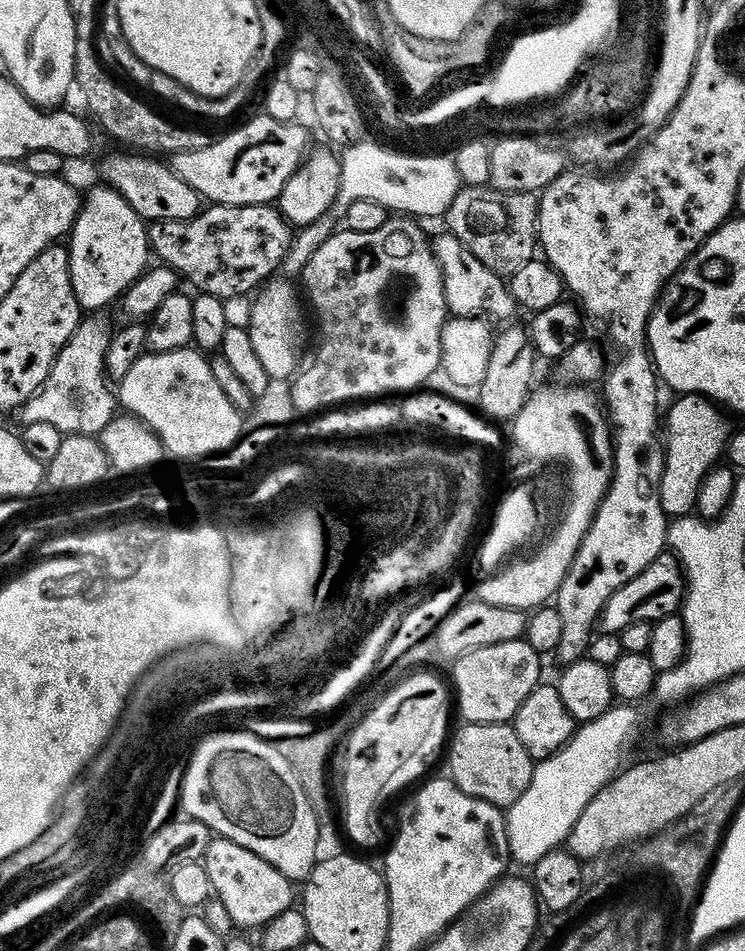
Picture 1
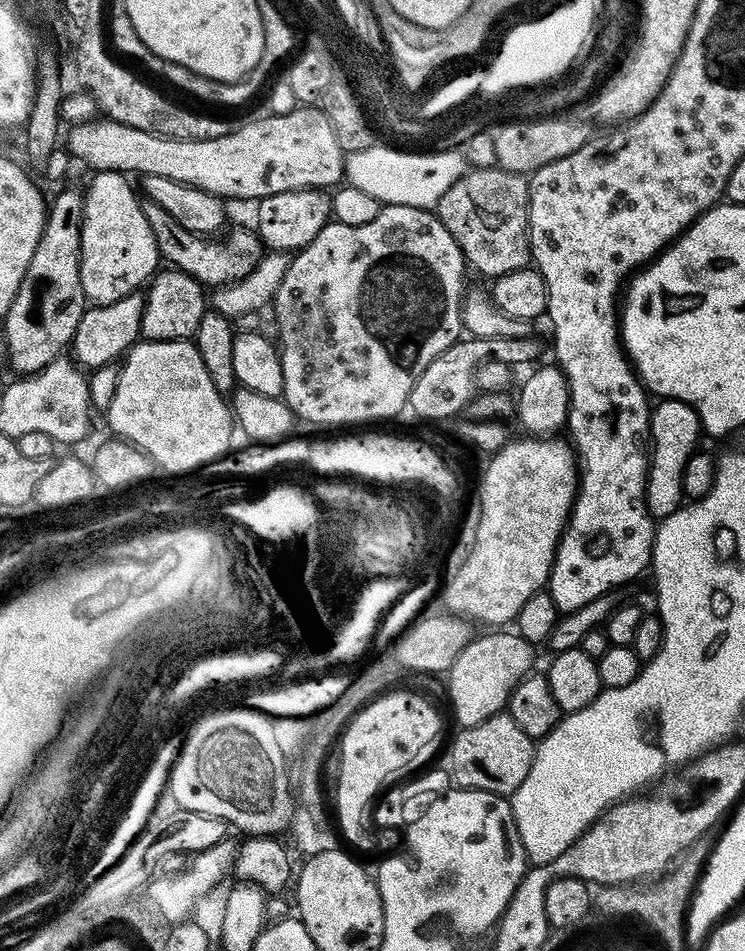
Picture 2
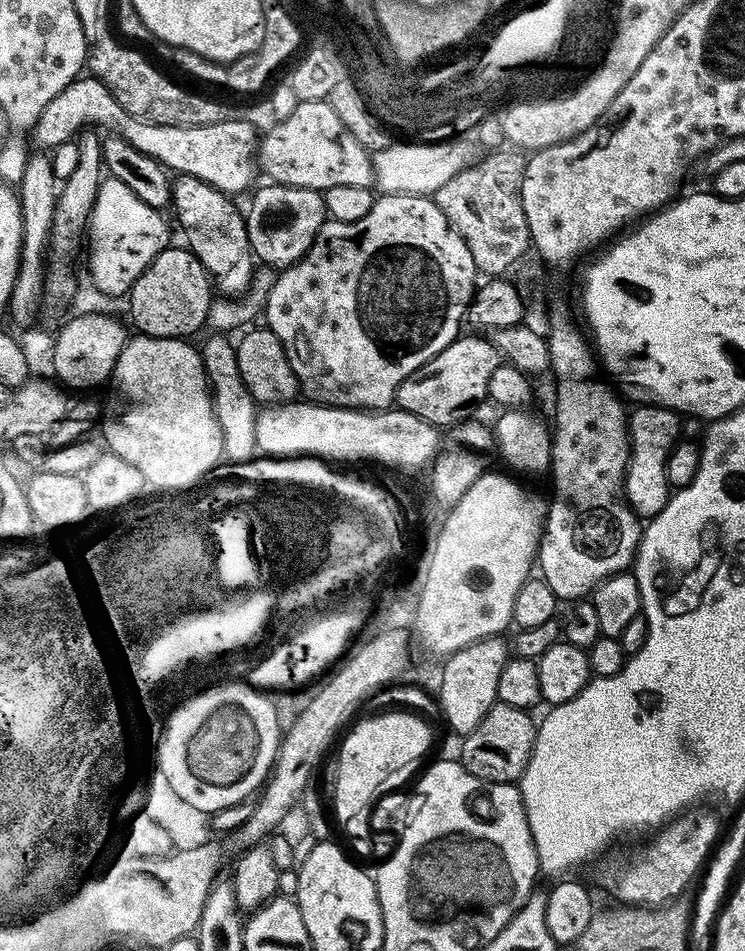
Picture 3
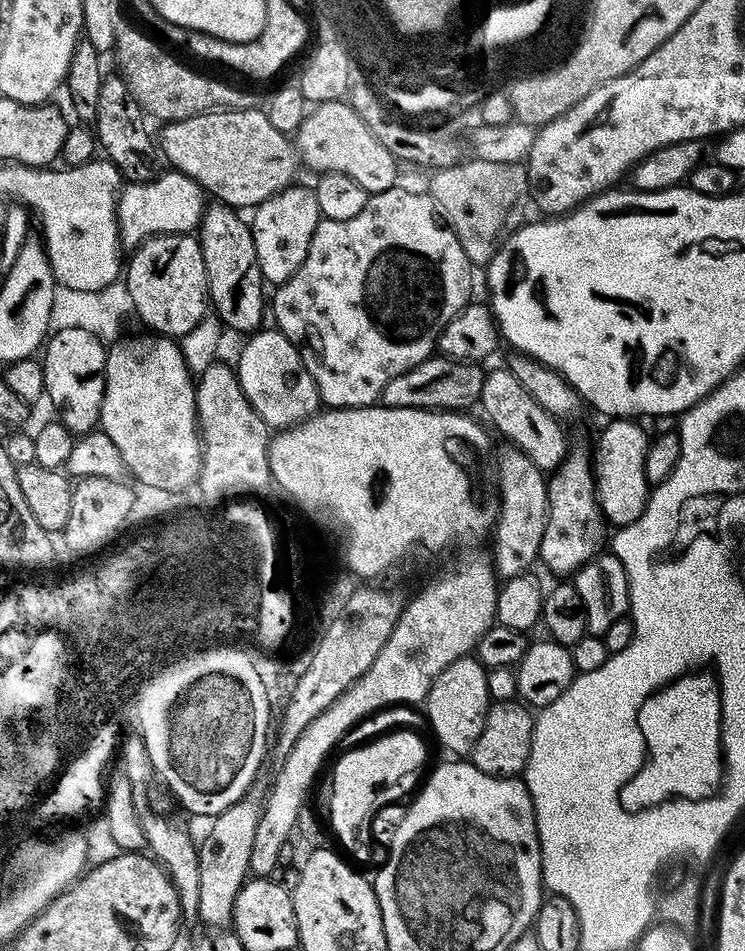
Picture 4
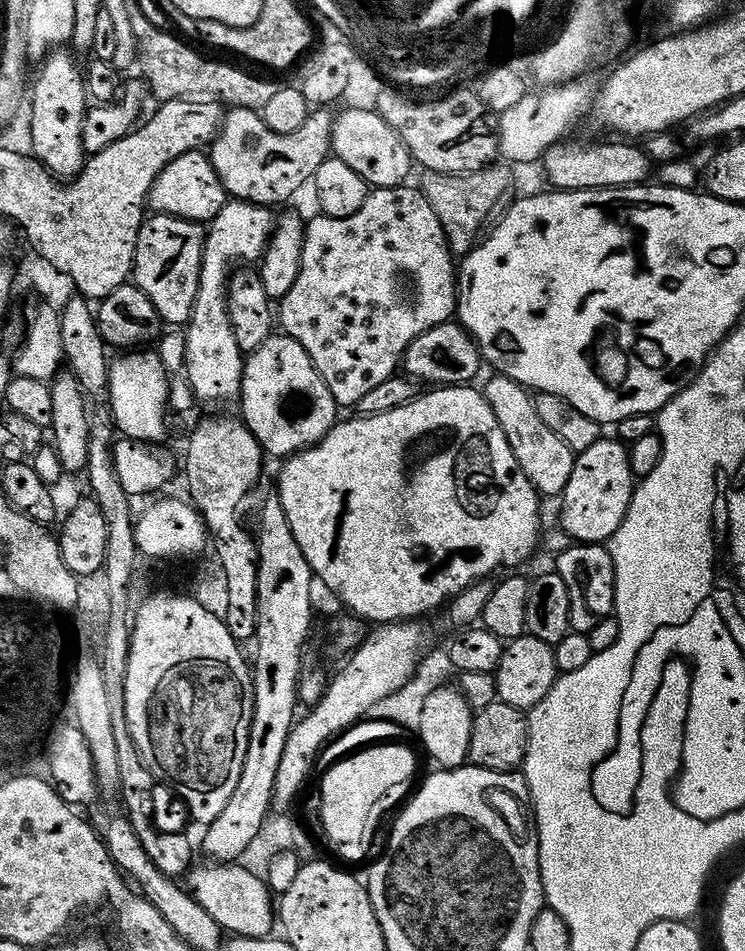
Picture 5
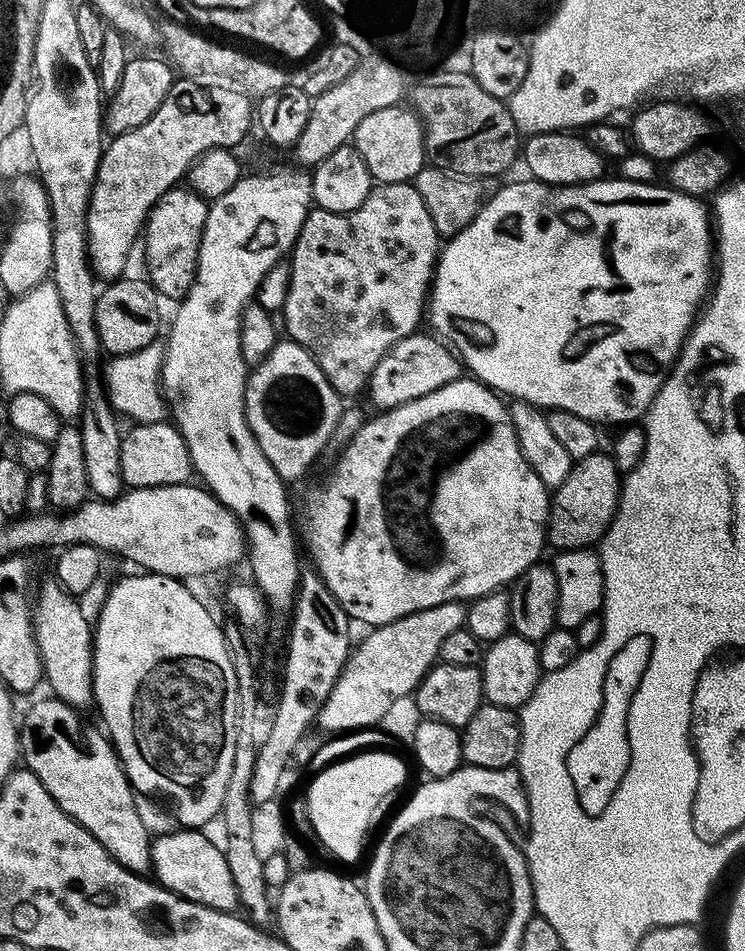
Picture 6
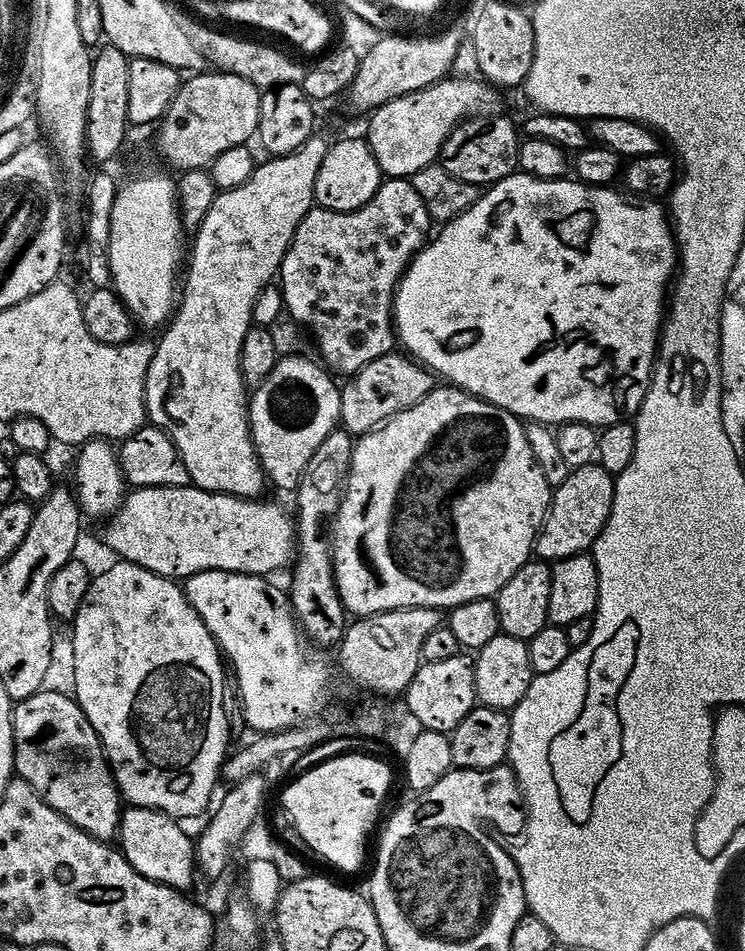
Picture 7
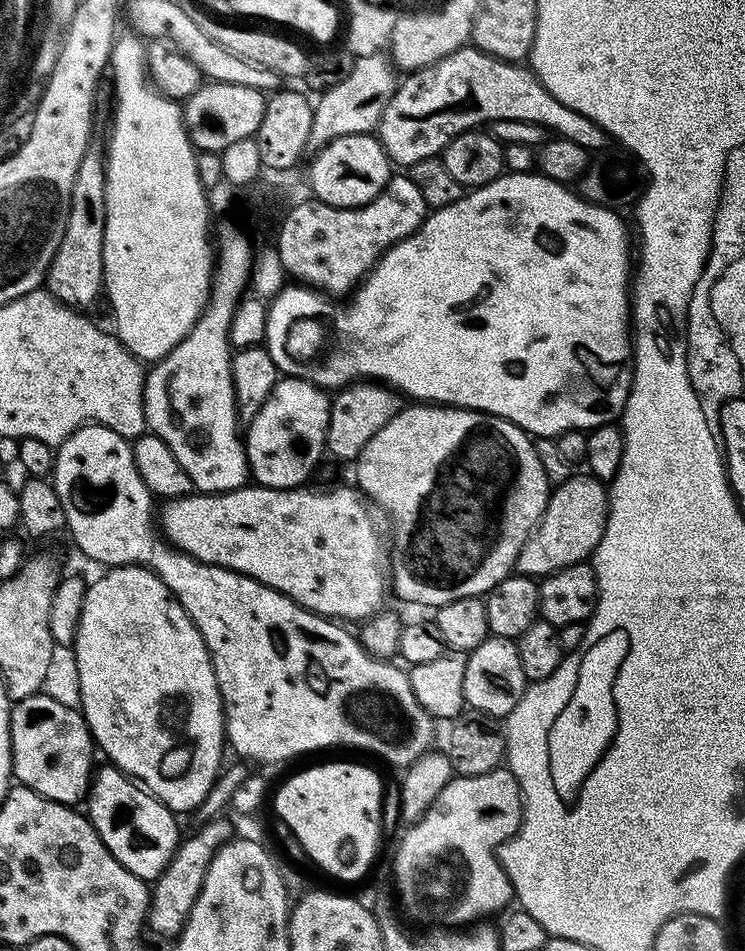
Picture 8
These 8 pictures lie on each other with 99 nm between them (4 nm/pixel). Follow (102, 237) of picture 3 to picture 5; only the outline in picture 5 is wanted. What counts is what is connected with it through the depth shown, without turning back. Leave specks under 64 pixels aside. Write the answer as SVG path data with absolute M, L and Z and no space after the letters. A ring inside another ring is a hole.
M193 150L178 154L178 158L171 160L158 174L158 178L154 178L146 201L153 213L164 212L168 216L182 216L186 220L210 222L218 210L222 210L222 206L228 203L230 197L212 168L211 159L202 153Z

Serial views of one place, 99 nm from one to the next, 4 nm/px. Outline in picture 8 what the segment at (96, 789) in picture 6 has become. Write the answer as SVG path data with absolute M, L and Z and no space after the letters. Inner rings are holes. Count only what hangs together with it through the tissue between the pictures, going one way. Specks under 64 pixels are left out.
M37 694L17 700L11 705L10 738L12 739L12 775L23 787L42 794L48 800L59 804L76 806L87 797L88 789L92 786L94 763L94 741L88 730L88 723L77 709L64 706L43 694Z

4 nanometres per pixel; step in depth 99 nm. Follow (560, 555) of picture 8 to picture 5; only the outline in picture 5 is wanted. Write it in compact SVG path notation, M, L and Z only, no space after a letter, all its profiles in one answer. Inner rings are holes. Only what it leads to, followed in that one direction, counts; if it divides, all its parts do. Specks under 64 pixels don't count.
M601 438L594 446L575 453L570 482L558 497L560 503L560 528L573 541L581 544L604 544L622 526L626 510L632 501L634 477L628 448L616 440Z

